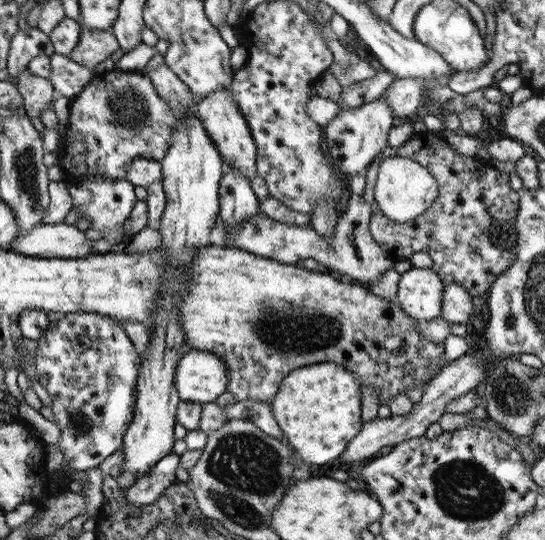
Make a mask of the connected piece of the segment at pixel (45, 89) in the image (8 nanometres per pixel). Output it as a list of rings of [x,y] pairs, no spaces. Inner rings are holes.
[[[27,68],[16,76],[16,79],[18,81],[17,94],[22,102],[21,110],[26,117],[38,117],[46,112],[55,94],[51,82],[39,76],[32,76],[27,72]]]

